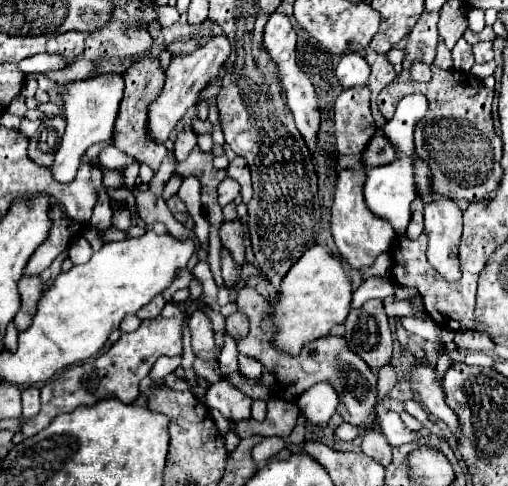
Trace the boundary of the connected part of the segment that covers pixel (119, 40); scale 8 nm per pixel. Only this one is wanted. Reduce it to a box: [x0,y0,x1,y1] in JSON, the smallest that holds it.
[82,18,152,60]

